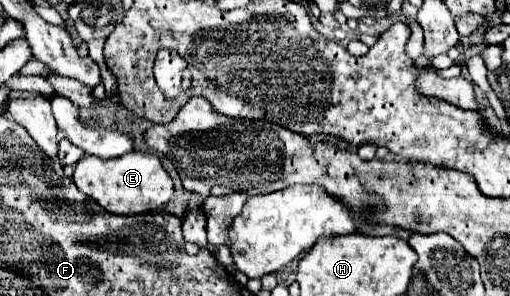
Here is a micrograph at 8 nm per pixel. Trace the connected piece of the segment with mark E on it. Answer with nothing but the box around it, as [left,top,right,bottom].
[72,152,174,214]

